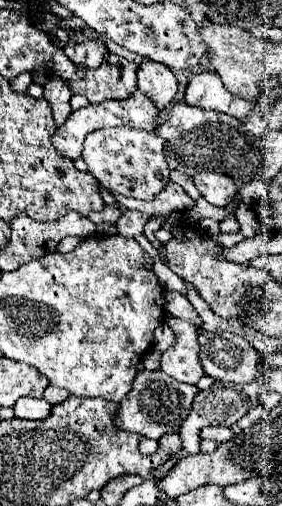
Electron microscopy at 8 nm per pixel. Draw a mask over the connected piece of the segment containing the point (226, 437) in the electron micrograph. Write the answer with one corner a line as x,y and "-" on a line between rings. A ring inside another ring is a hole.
223,426
221,428
203,428
201,438
209,438
217,444
223,444
223,442
233,440
233,432
231,432
231,428
223,428

